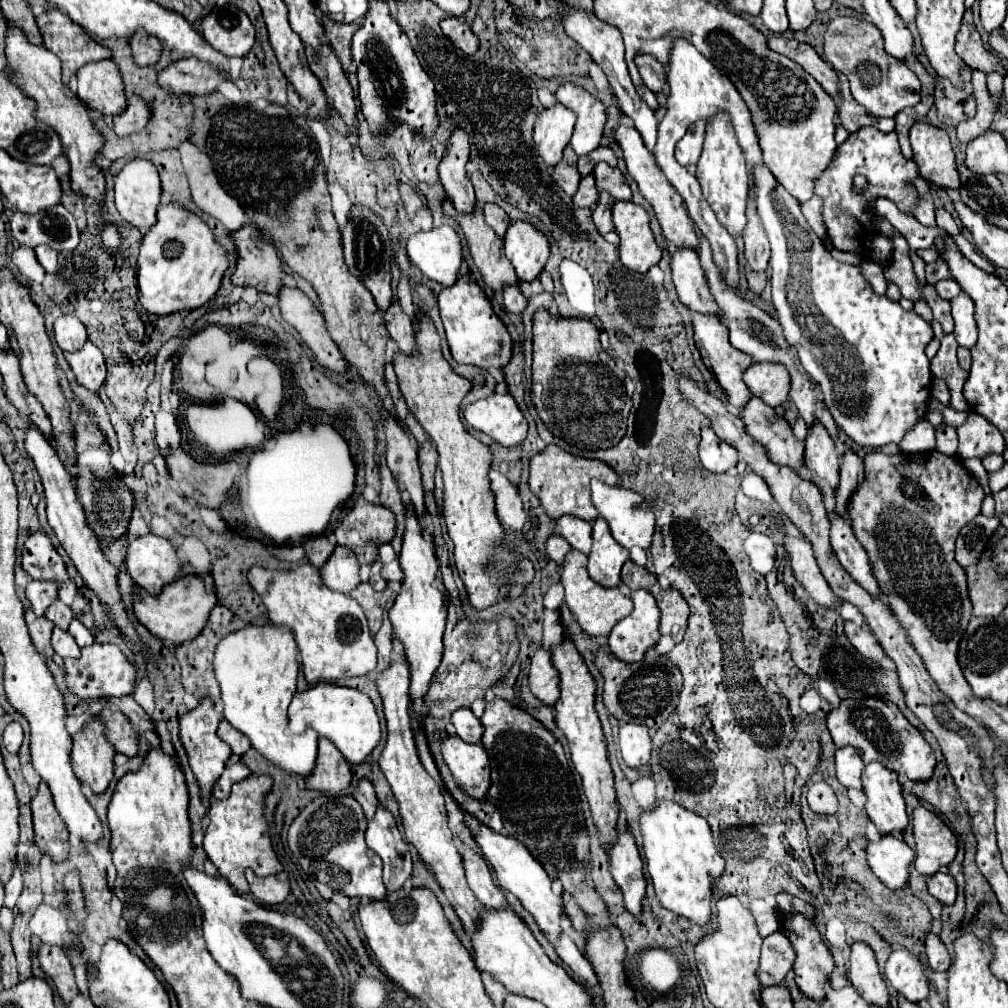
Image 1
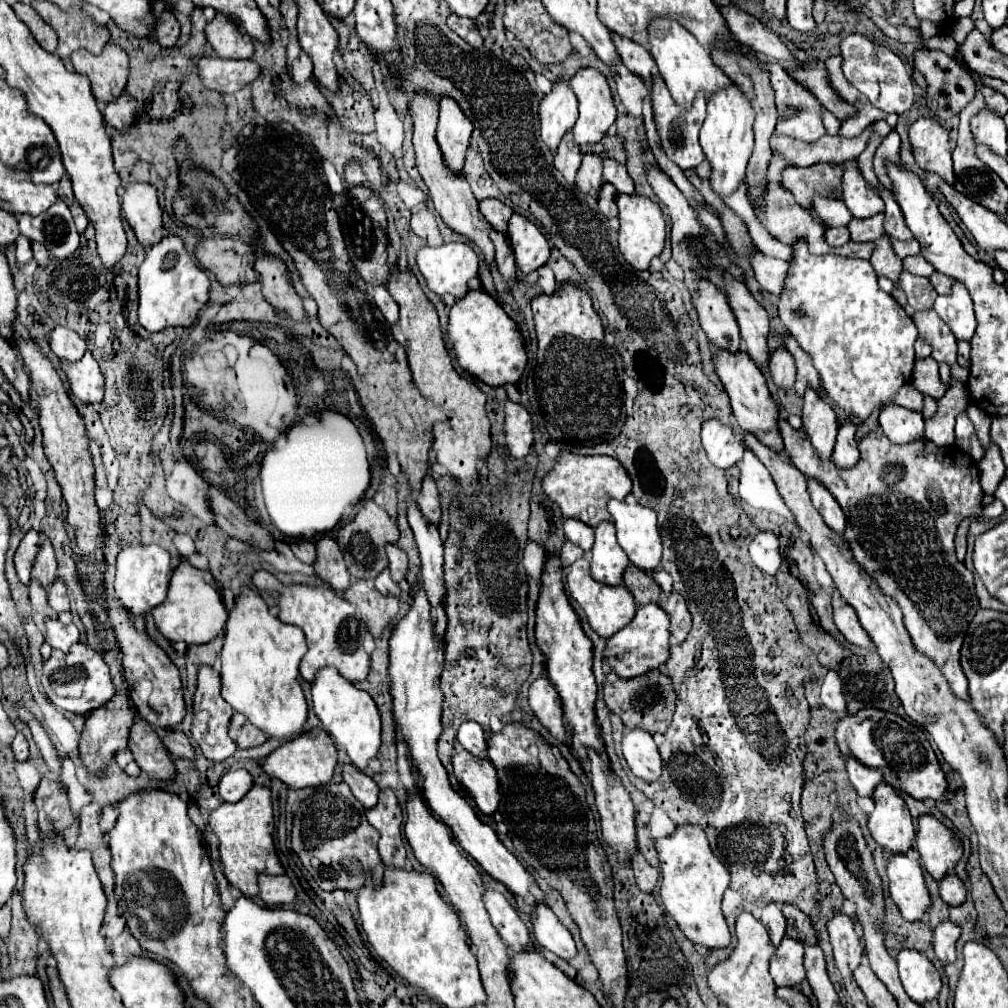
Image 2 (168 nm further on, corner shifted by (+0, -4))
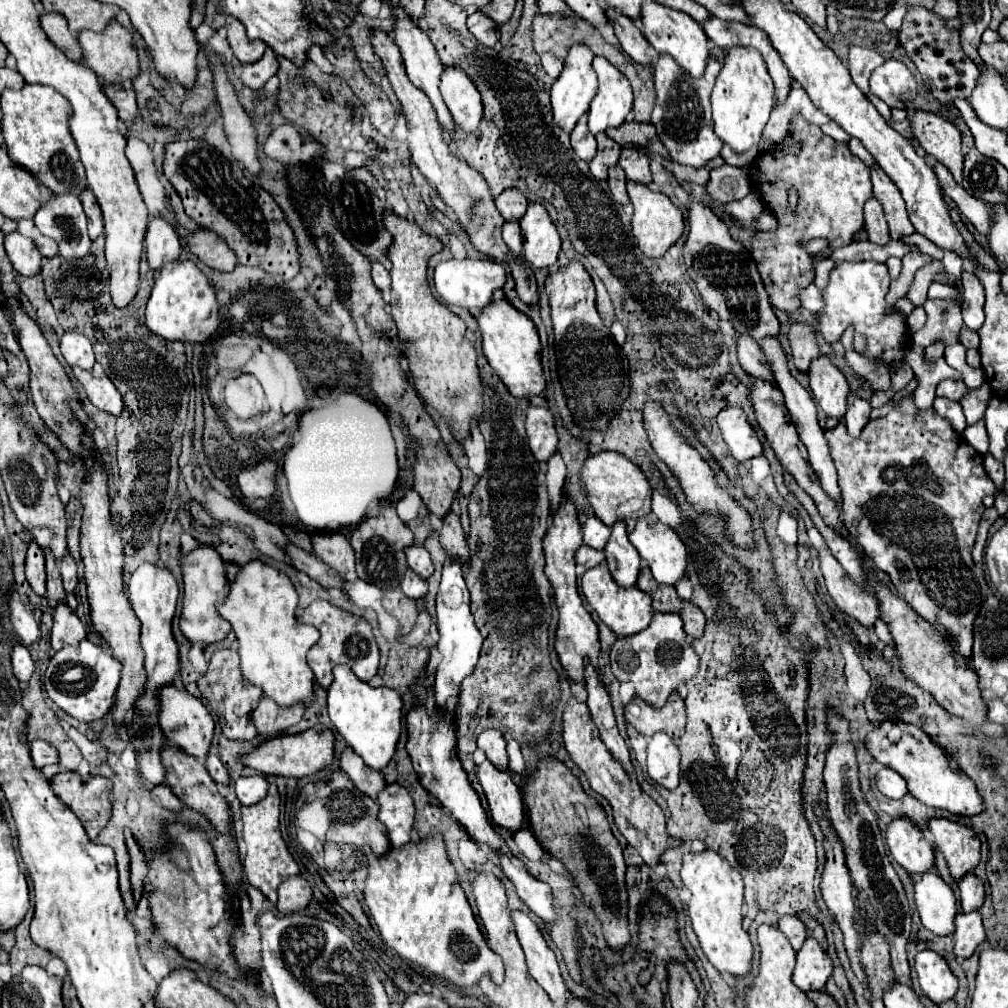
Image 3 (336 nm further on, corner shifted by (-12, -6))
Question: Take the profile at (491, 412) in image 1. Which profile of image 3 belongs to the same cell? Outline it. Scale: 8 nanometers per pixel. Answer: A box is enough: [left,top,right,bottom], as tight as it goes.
[525,407,557,461]

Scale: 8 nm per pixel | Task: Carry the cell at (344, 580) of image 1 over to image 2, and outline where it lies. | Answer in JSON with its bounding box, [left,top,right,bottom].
[313,537,351,591]

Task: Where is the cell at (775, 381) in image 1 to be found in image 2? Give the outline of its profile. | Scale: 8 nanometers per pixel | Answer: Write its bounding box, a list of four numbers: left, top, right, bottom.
[769,347,795,389]

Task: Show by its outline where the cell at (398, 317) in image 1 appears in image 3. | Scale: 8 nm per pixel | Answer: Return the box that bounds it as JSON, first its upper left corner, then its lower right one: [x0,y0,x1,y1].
[371,263,391,293]

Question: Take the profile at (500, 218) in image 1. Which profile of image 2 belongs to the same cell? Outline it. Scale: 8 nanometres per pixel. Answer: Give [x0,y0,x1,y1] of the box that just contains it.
[479,199,513,233]

